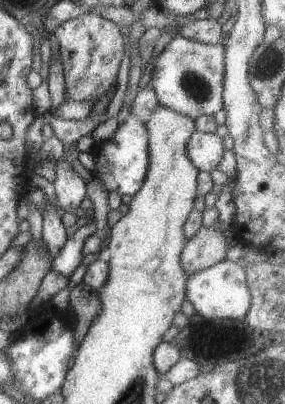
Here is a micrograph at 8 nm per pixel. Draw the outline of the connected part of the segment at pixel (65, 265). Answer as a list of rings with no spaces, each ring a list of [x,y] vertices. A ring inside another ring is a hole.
[[[94,218],[88,224],[80,226],[70,238],[66,239],[64,246],[58,250],[58,254],[54,256],[49,270],[54,274],[62,274],[62,276],[71,276],[73,270],[80,264],[82,254],[80,250],[82,244],[90,234],[94,234]]]

